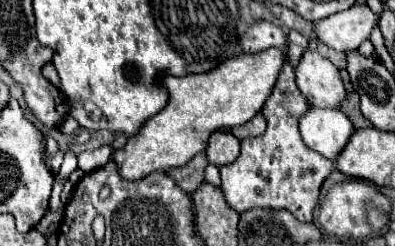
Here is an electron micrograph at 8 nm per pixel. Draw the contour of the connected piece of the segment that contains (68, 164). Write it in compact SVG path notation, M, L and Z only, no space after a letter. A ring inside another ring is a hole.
M67 150L67 152L65 152L65 160L63 160L61 170L57 172L57 176L59 176L63 182L67 182L69 176L71 176L75 170L77 170L77 156L75 156L75 152Z

